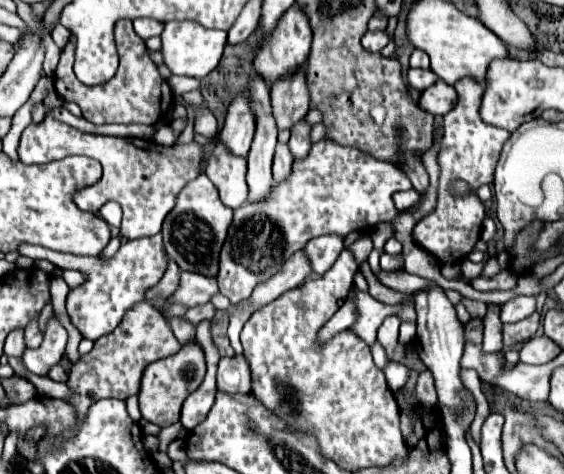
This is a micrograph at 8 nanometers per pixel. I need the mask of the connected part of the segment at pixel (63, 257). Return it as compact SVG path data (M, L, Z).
M146 236L128 240L120 246L114 258L102 260L94 256L75 256L73 254L62 254L62 252L50 252L46 248L38 246L22 246L18 248L22 256L38 260L48 260L54 266L60 268L74 268L88 274L88 280L80 284L78 288L72 288L66 298L66 308L72 324L80 330L80 334L88 340L98 340L104 334L110 334L124 318L128 310L134 308L134 304L146 300L146 290L156 286L166 270L166 258L162 252L162 236Z

